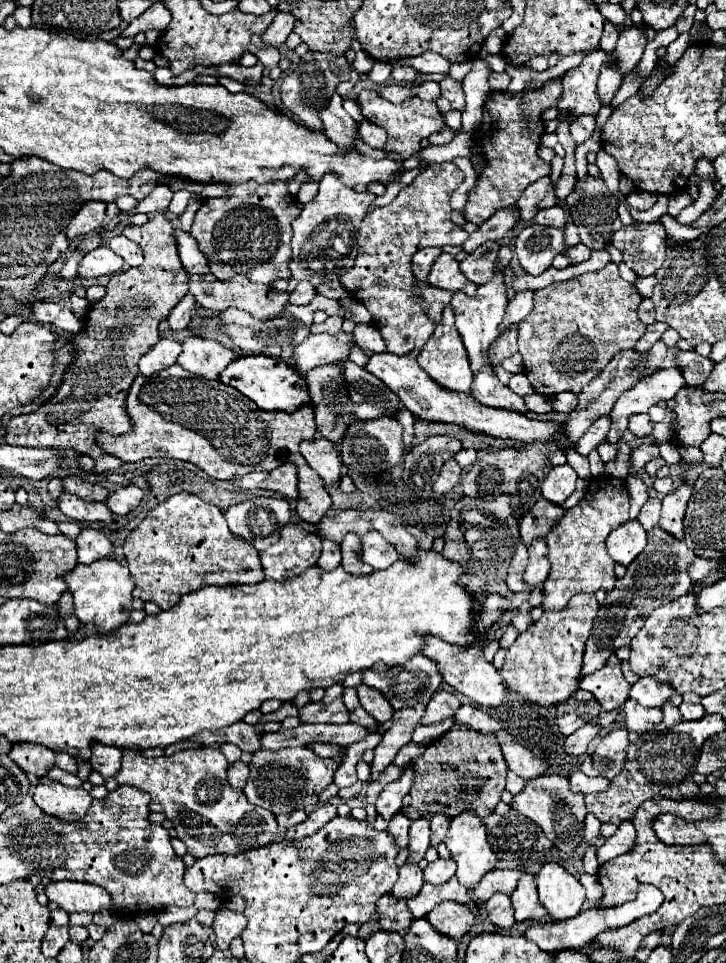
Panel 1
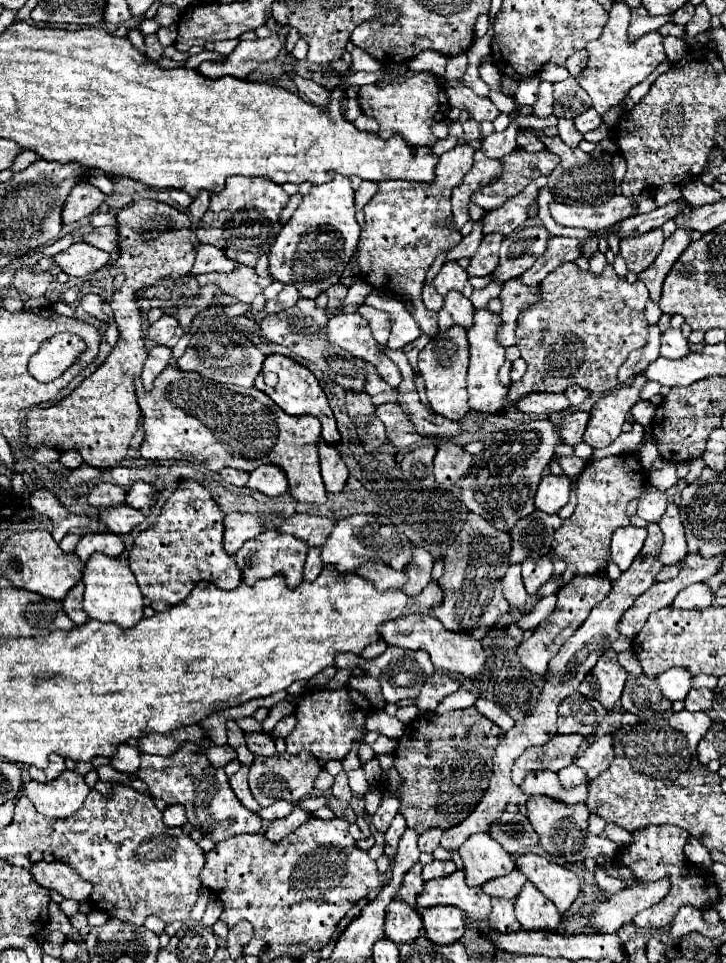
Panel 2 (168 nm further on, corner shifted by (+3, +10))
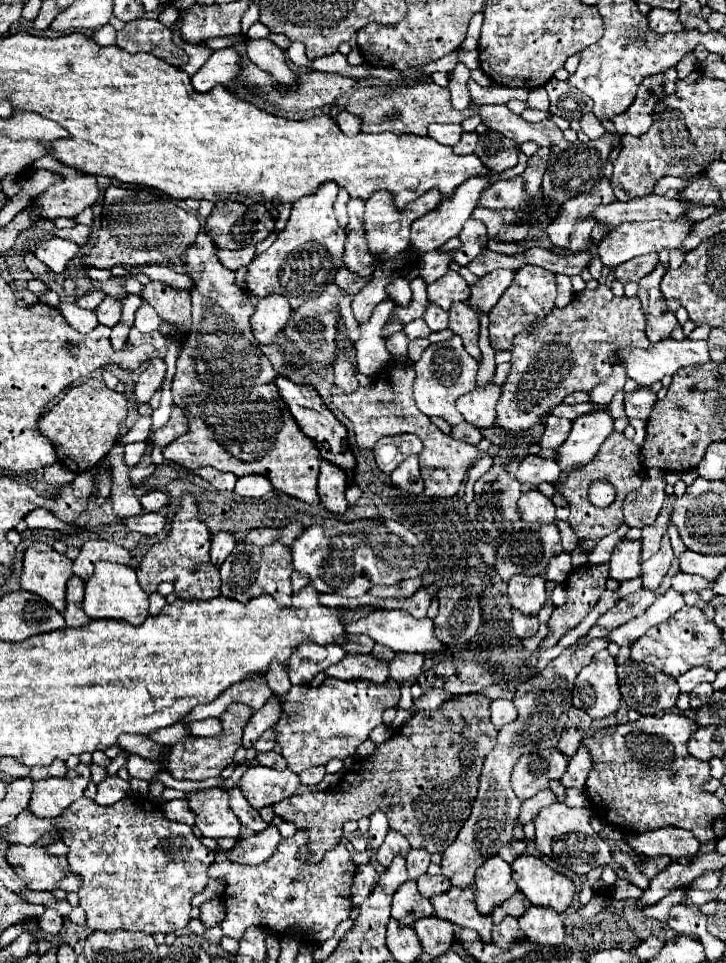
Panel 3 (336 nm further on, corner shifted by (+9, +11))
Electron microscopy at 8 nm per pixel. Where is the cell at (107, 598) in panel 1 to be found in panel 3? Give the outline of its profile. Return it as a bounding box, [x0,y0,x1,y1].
[84,562,148,626]

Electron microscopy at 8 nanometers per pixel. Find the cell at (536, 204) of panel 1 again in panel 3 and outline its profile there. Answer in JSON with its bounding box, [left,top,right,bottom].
[452,218,488,266]

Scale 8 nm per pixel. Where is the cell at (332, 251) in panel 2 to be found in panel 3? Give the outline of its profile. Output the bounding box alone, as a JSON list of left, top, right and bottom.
[246,182,346,310]

